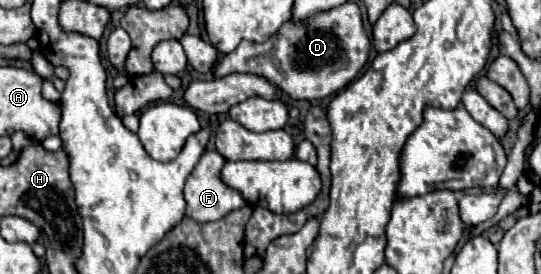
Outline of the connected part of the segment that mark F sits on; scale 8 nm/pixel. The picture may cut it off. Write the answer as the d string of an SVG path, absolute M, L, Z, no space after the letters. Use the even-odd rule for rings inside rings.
M206 150L200 158L200 162L196 164L196 168L192 170L192 174L186 180L184 186L184 198L188 202L186 206L186 216L196 220L196 222L212 222L212 220L220 220L224 218L228 212L246 206L246 200L242 198L242 194L234 188L230 188L228 184L222 182L222 166L226 164L226 158L220 156L216 150Z

